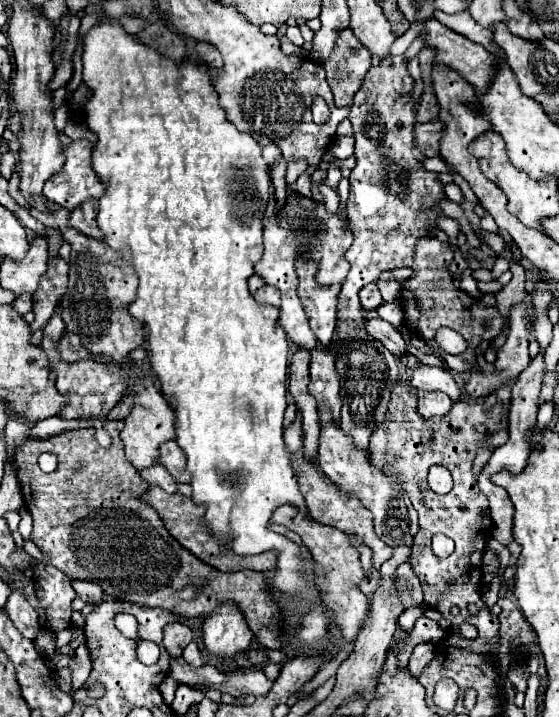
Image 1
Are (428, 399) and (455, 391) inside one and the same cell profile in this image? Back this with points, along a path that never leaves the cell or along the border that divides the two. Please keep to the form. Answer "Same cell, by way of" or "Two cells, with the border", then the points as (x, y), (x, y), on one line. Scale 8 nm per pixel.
Two cells, with the border (410, 379), (415, 388), (445, 392), (454, 403)

